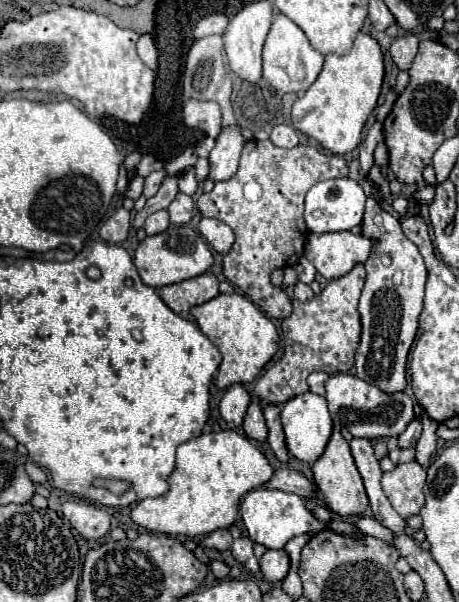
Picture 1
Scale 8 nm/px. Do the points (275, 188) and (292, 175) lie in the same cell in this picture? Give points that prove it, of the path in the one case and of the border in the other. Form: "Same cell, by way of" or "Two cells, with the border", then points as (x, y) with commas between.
Same cell, by way of (274, 187)

